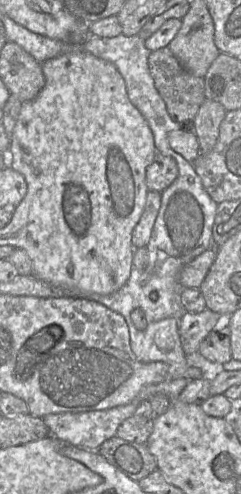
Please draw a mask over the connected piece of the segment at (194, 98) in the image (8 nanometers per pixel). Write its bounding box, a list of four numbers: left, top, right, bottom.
[148,47,206,124]

